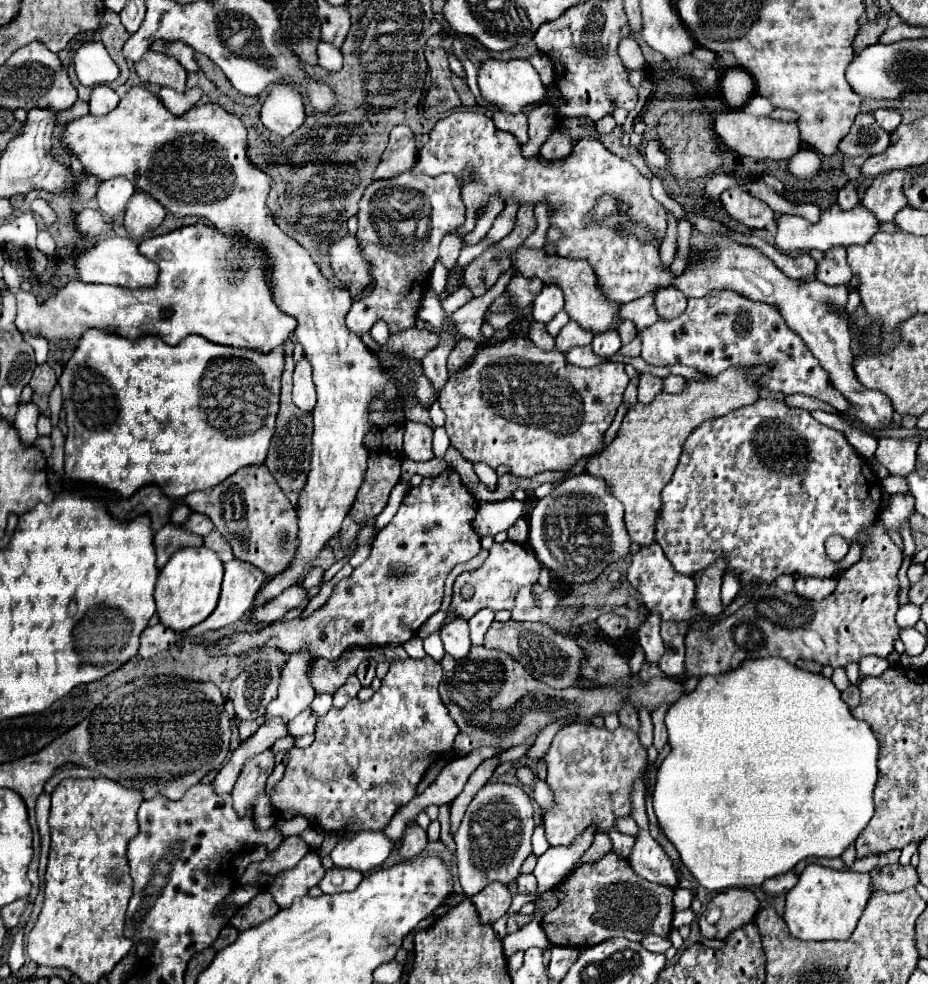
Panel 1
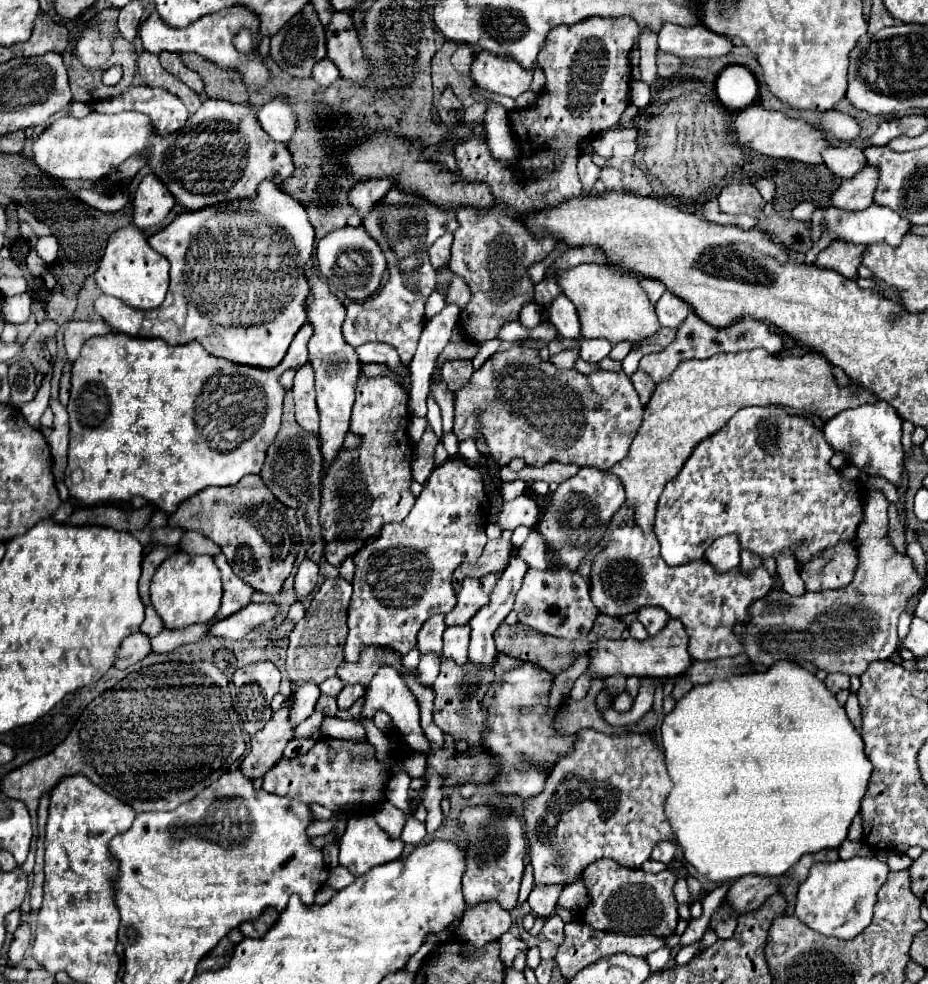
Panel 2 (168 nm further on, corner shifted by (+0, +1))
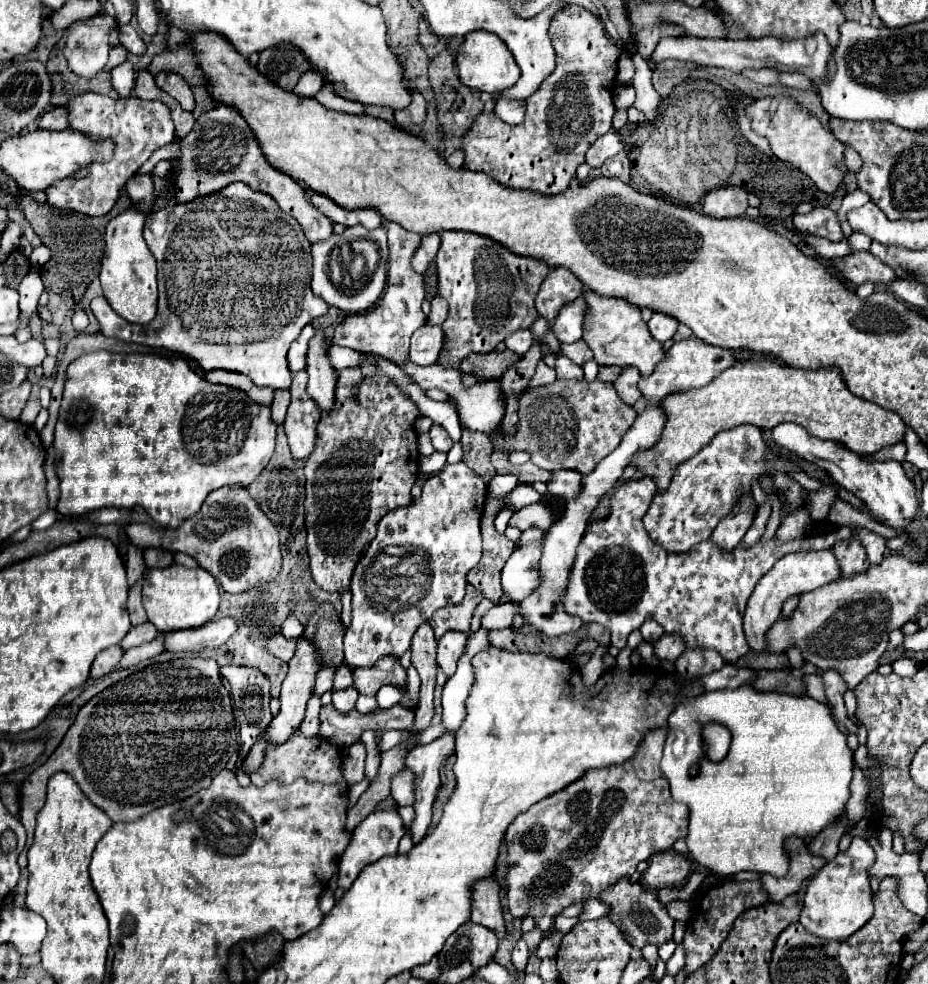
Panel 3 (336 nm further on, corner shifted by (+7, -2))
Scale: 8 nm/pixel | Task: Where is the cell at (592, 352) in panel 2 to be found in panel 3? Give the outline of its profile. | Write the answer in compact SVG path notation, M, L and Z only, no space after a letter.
M577 341L577 343L561 343L561 355L569 357L573 363L583 365L585 361L593 359L593 351L589 351L589 345L585 341Z

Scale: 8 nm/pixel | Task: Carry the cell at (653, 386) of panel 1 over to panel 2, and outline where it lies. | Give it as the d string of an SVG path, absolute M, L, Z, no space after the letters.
M644 370L634 372L634 376L632 376L632 384L634 384L634 388L636 388L638 396L640 396L640 404L644 406L644 404L650 400L650 396L652 396L656 384L650 380L650 376L648 376Z

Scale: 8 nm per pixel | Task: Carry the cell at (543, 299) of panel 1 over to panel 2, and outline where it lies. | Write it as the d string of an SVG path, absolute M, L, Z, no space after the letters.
M564 294L556 296L546 312L548 312L548 320L556 326L560 336L580 340L580 322L576 308Z

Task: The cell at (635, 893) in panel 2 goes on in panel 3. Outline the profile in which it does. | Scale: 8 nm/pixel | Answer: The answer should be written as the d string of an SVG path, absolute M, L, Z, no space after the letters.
M621 879L621 883L617 883L617 887L609 887L609 891L605 891L605 895L601 895L601 901L611 907L609 919L613 919L617 923L617 927L631 941L631 945L635 945L639 949L647 943L659 947L665 941L673 939L673 919L665 911L665 905L661 905L655 899L655 891L645 891L641 887L641 883L631 883L629 879Z

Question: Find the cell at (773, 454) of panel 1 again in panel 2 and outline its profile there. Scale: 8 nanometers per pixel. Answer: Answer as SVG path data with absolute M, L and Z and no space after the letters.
M776 404L738 410L722 430L692 450L680 474L666 484L658 500L654 534L658 536L664 562L682 566L702 560L706 548L726 534L736 534L742 550L750 550L760 558L776 558L784 550L792 550L802 566L840 542L854 542L864 510L864 486L860 484L858 488L858 482L846 480L840 470L830 466L832 452L822 430L808 416L788 414Z

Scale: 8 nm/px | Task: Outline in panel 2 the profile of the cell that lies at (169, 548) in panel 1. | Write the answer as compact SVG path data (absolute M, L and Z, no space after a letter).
M154 546L154 548L146 554L146 558L144 558L144 562L142 562L142 576L140 576L140 596L144 598L144 604L146 604L146 606L150 604L148 586L150 586L150 580L152 580L152 576L154 576L156 568L158 568L170 554L174 554L174 552L178 552L176 546L174 546L174 548Z

